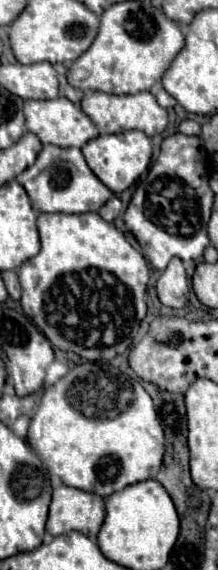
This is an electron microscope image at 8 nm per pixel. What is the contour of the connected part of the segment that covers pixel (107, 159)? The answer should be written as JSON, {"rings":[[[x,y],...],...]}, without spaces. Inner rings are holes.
{"rings":[[[123,131],[115,135],[101,135],[81,147],[89,169],[113,191],[121,193],[131,187],[151,163],[151,139],[143,131]]]}

